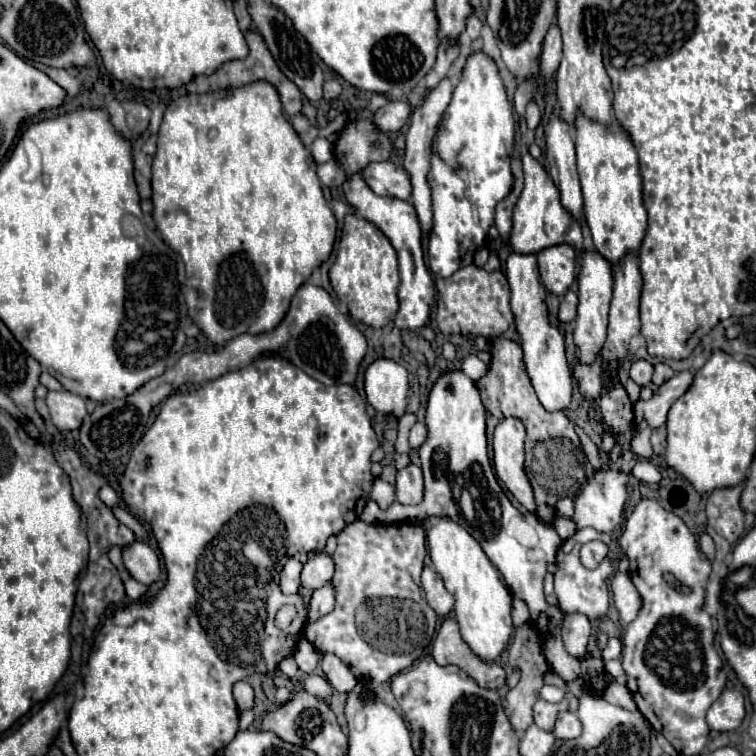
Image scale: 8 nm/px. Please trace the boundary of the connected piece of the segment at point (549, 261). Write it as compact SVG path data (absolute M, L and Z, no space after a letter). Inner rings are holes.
M556 244L538 252L540 278L548 292L562 296L576 278L576 250L570 244Z

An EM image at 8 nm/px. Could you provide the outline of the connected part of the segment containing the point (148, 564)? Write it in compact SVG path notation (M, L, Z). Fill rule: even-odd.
M134 542L132 546L124 548L124 566L128 568L130 576L146 586L154 584L160 578L160 558L158 554L142 542Z

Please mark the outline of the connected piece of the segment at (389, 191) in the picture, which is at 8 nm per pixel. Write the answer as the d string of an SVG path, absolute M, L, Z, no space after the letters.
M370 162L362 170L364 182L376 192L378 196L394 196L400 200L408 200L412 194L410 176L402 166L392 162Z

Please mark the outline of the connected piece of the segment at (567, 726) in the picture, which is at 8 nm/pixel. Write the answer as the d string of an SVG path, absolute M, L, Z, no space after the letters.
M560 712L552 734L556 738L560 738L560 740L578 738L582 734L582 724L580 724L580 720L578 720L578 716L574 712Z

